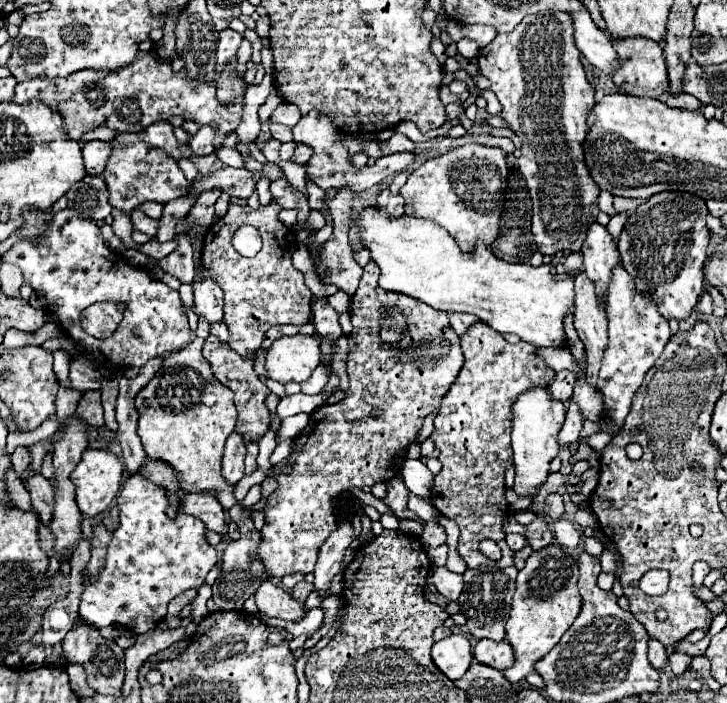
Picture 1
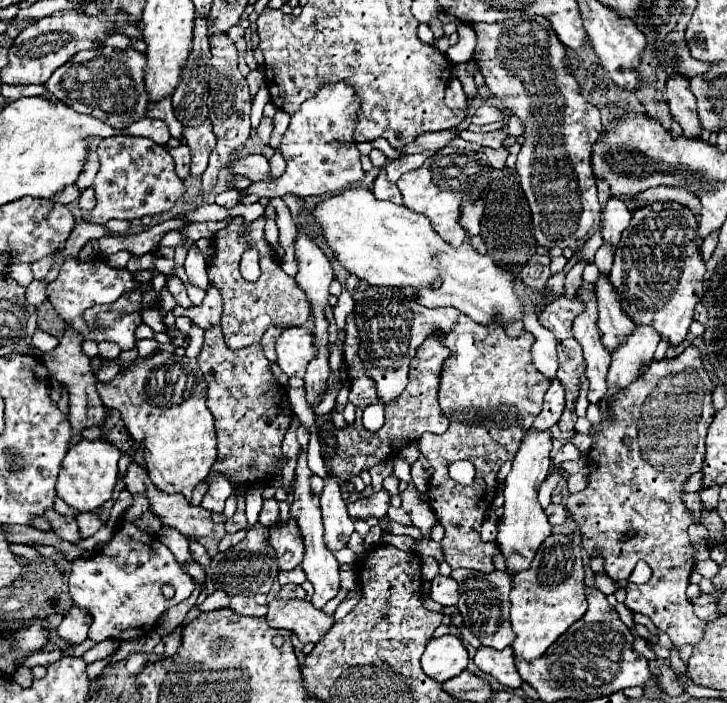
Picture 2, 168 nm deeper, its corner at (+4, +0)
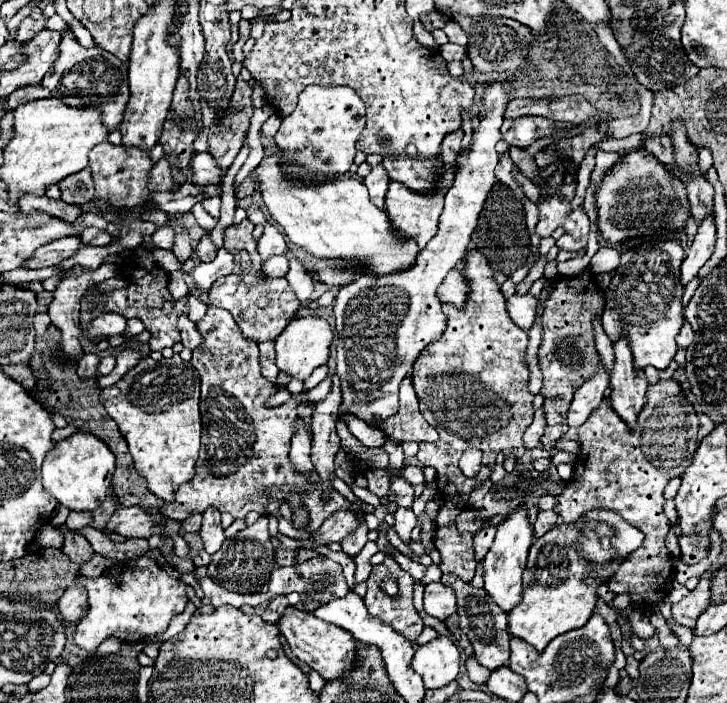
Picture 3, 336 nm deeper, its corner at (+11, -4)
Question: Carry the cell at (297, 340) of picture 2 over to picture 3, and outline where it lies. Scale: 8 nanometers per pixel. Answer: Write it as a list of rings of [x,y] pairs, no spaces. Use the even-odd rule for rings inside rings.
[[[303,315],[295,317],[275,339],[275,351],[277,351],[277,367],[281,371],[287,371],[291,377],[305,381],[317,367],[325,365],[329,359],[329,347],[333,341],[333,329],[331,325],[317,315]]]

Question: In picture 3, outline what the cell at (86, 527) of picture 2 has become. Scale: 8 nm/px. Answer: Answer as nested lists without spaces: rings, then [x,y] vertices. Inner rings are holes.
[[[71,511],[69,517],[67,517],[67,527],[69,529],[79,529],[79,527],[87,527],[91,523],[91,513],[77,513],[77,511]]]

